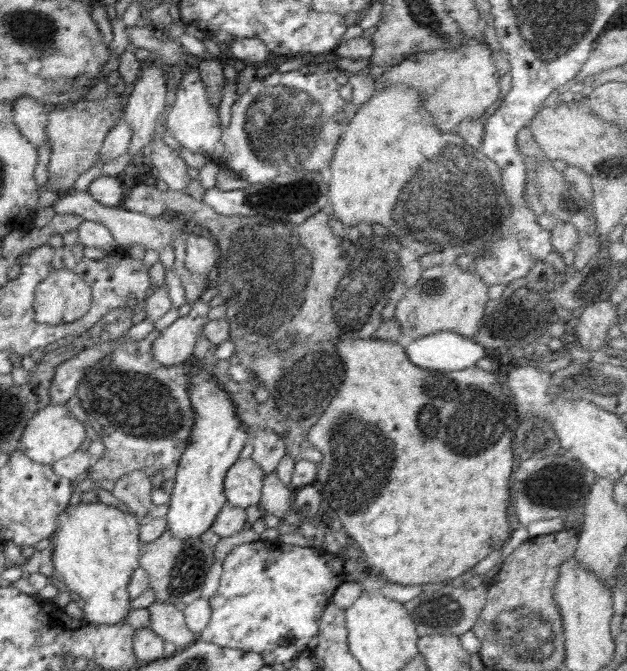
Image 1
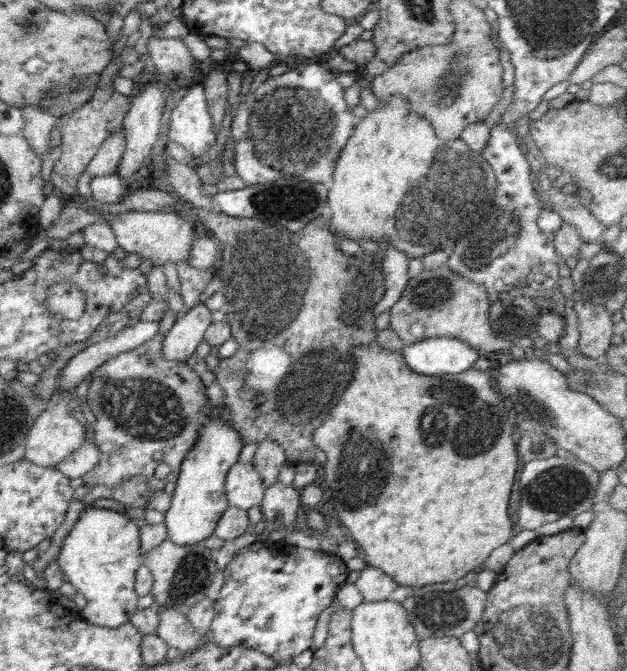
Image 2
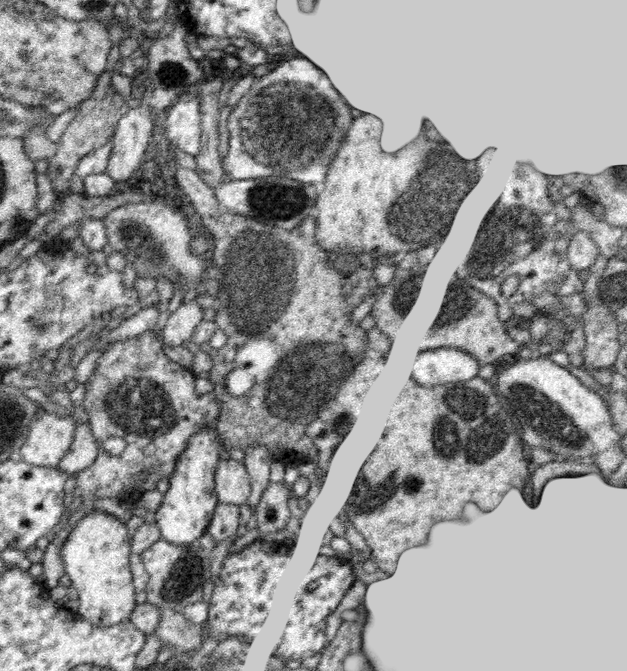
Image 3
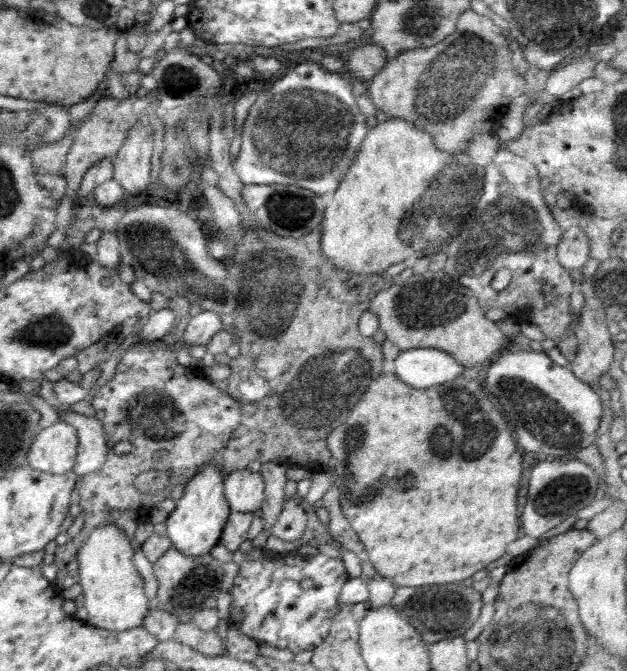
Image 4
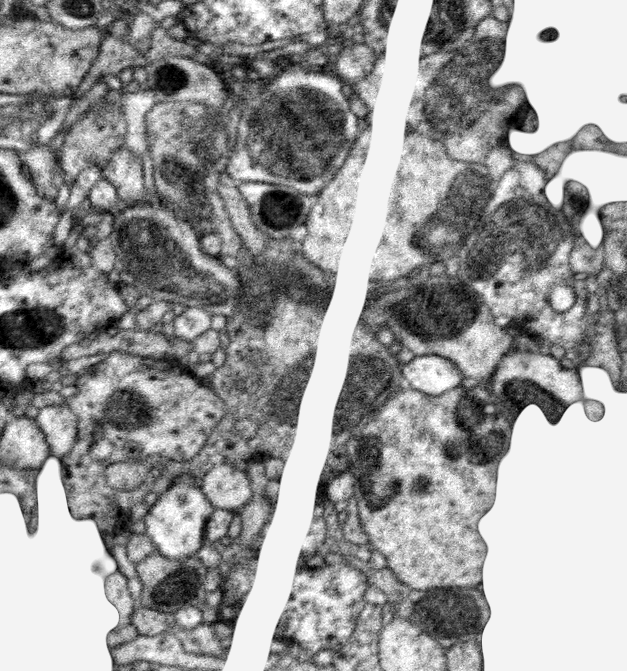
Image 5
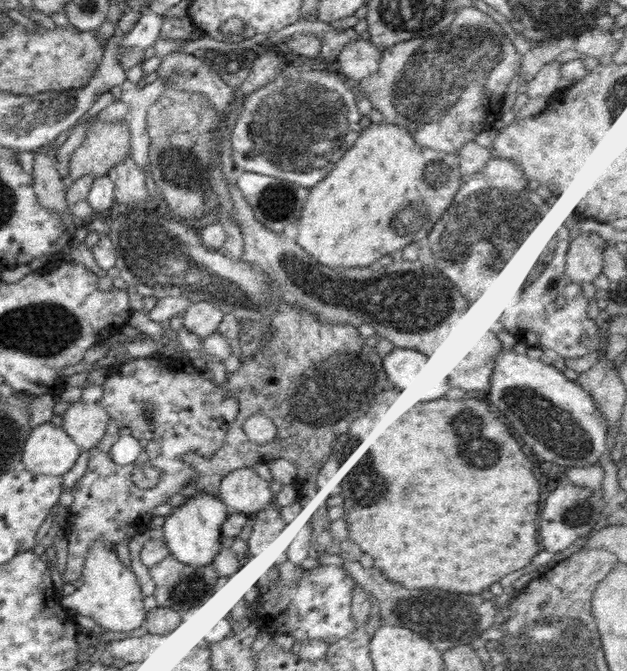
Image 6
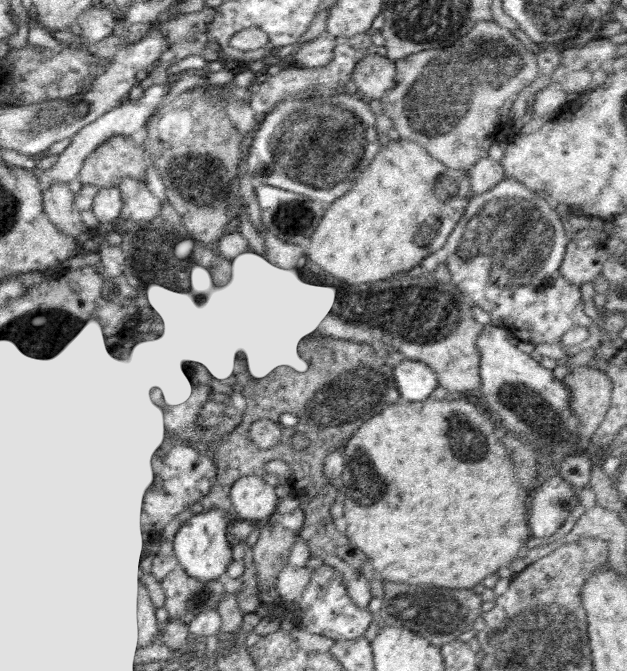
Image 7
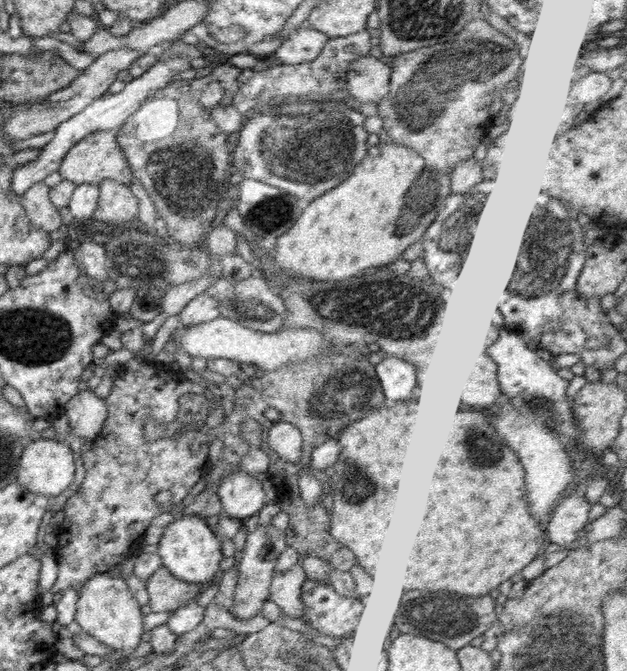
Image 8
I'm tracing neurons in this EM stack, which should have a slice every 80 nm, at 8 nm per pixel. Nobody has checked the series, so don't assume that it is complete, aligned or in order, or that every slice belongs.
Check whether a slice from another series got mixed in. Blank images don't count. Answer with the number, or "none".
none

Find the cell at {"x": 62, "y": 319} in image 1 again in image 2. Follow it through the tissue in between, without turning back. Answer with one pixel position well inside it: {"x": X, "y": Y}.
{"x": 64, "y": 300}

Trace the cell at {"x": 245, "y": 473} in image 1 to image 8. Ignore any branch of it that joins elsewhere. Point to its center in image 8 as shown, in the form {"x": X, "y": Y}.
{"x": 242, "y": 495}

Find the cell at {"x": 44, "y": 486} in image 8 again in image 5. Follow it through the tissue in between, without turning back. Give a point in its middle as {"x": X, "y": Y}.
{"x": 22, "y": 445}

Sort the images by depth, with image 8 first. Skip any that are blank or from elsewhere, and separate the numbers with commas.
8, 7, 6, 5, 4, 3, 2, 1

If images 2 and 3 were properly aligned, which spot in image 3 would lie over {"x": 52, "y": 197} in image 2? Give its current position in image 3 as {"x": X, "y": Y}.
{"x": 42, "y": 192}

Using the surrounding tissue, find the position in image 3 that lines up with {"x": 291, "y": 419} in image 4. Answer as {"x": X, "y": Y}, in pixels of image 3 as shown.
{"x": 277, "y": 412}

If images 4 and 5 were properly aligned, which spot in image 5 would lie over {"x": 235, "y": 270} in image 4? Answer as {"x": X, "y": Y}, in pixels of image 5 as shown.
{"x": 223, "y": 267}

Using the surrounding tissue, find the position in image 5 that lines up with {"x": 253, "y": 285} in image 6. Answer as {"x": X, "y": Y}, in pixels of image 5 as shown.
{"x": 252, "y": 291}

